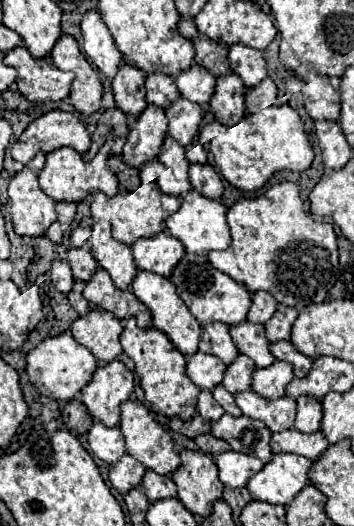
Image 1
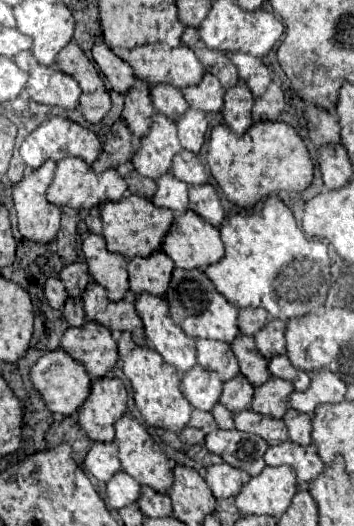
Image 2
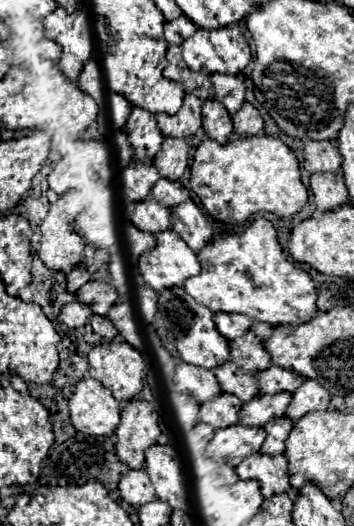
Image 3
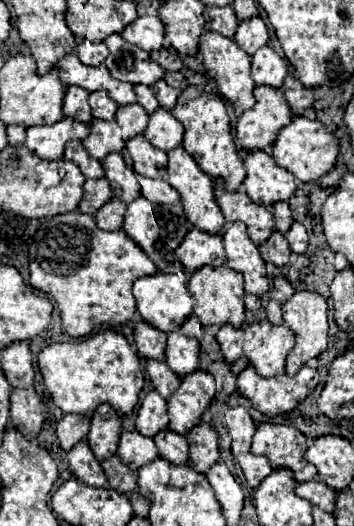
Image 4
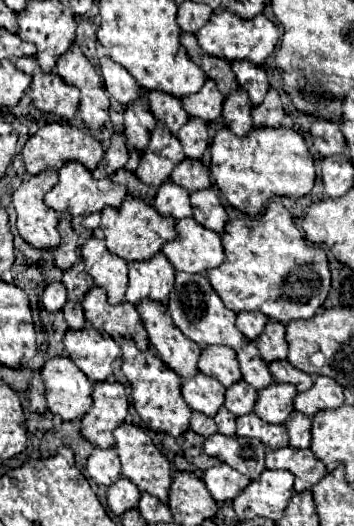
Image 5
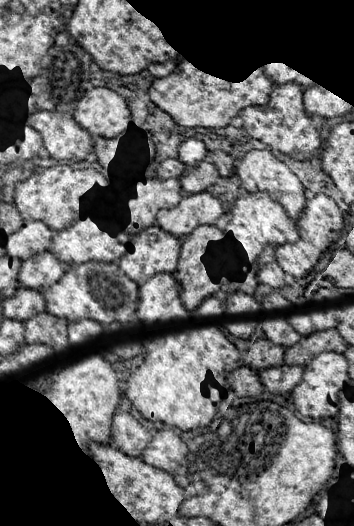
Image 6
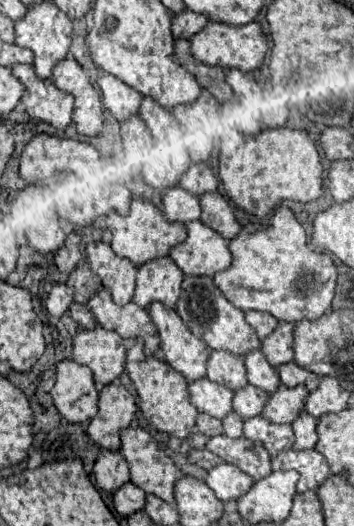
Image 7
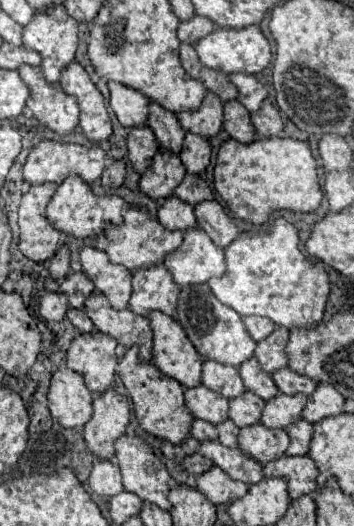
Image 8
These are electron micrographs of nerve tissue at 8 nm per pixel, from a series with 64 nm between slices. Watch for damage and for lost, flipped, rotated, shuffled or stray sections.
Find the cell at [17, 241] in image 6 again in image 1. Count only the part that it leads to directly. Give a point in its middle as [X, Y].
[206, 371]

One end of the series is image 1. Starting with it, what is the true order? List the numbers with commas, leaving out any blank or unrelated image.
1, 4, 2, 5, 7, 8, 3, 6

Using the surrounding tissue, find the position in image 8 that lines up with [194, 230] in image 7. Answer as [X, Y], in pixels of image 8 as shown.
[188, 232]

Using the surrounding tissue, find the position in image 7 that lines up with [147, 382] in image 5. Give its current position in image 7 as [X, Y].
[153, 380]

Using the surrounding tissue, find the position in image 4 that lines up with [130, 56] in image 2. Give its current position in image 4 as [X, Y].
[207, 486]

